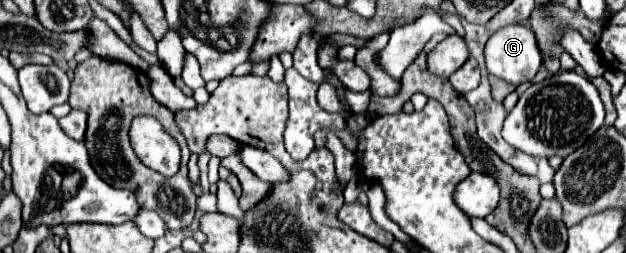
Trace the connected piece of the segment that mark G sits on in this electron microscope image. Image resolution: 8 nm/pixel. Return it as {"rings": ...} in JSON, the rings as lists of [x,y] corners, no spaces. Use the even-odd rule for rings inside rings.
{"rings":[[[518,23],[498,29],[488,39],[486,49],[484,49],[484,55],[486,55],[488,73],[490,75],[496,75],[496,77],[500,77],[500,79],[504,79],[508,83],[514,83],[514,85],[522,85],[528,79],[532,79],[538,73],[540,63],[542,63],[542,55],[538,51],[536,37],[534,37],[532,29],[526,27],[526,25],[518,25]]]}

